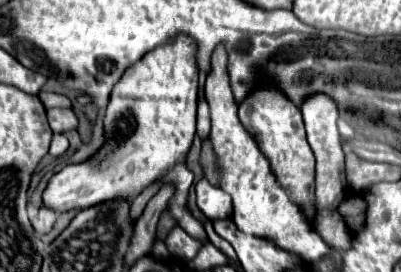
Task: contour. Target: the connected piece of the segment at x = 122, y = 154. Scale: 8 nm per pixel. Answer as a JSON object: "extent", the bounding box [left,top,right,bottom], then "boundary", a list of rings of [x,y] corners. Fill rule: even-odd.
{"extent":[42,37,206,241],"boundary":[[[176,37],[172,45],[160,45],[160,49],[152,49],[152,53],[144,55],[136,65],[130,65],[120,81],[112,89],[112,97],[104,117],[104,147],[84,163],[66,165],[62,171],[50,177],[46,189],[42,191],[42,205],[52,209],[54,213],[64,213],[70,209],[84,209],[108,199],[126,197],[134,199],[144,187],[152,181],[162,179],[162,183],[172,181],[176,185],[176,195],[170,201],[170,211],[176,217],[178,225],[186,229],[198,241],[206,241],[204,225],[194,219],[186,211],[186,195],[192,185],[192,171],[186,167],[186,153],[192,145],[196,133],[196,101],[198,101],[198,69],[196,69],[196,45],[192,45],[192,37]]]}

